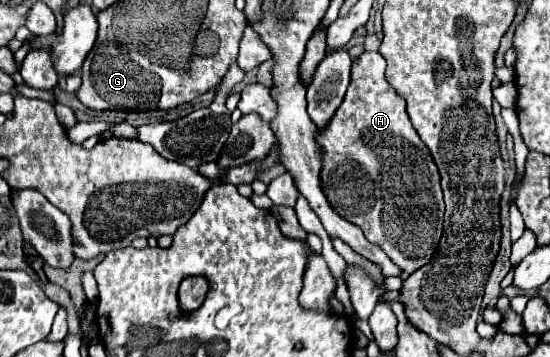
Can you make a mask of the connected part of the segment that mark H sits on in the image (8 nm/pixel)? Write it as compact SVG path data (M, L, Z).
M363 52L357 60L353 60L351 82L345 98L329 124L315 134L315 140L323 150L321 188L331 208L341 218L359 226L369 242L377 244L397 266L401 266L403 272L407 272L405 276L425 266L437 250L443 234L445 206L439 170L429 148L423 144L407 116L405 100L397 96L395 88L385 80L385 58L379 52Z

